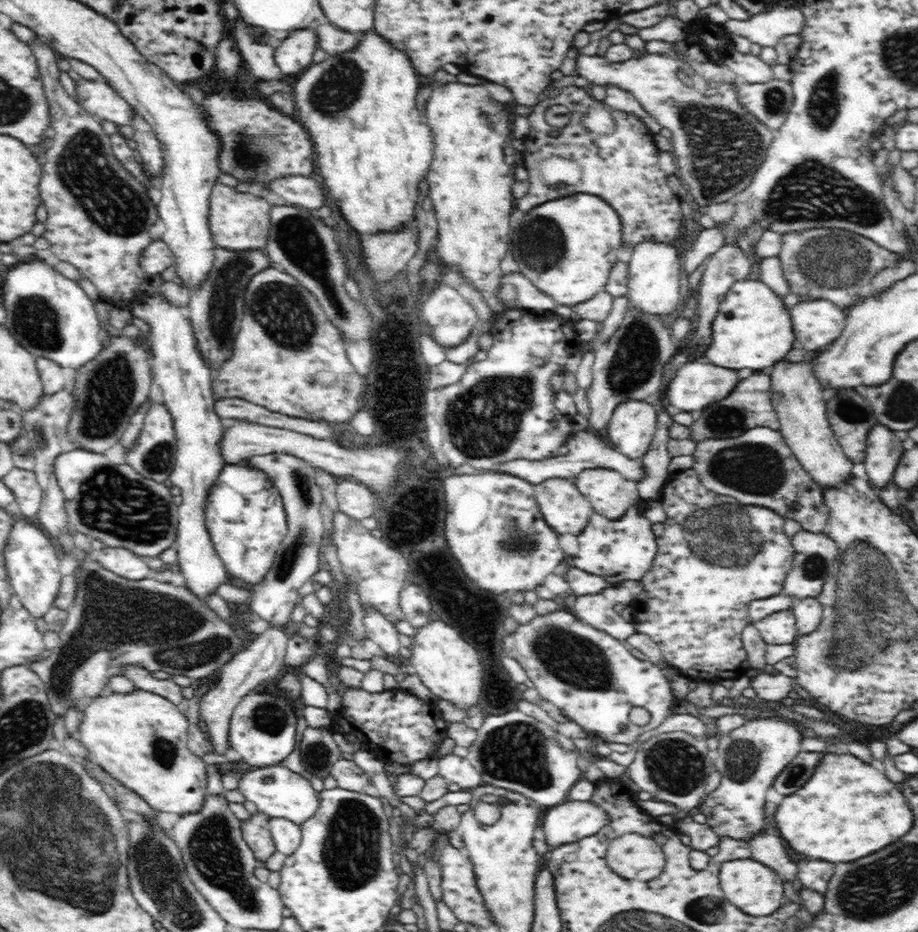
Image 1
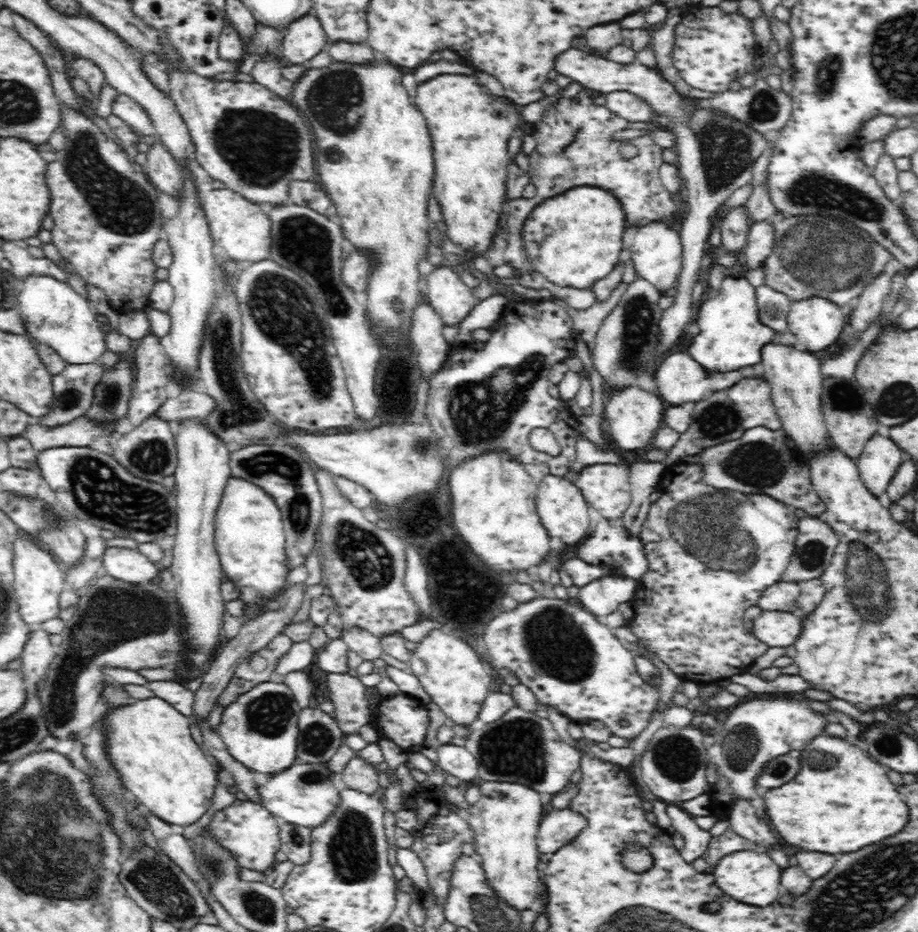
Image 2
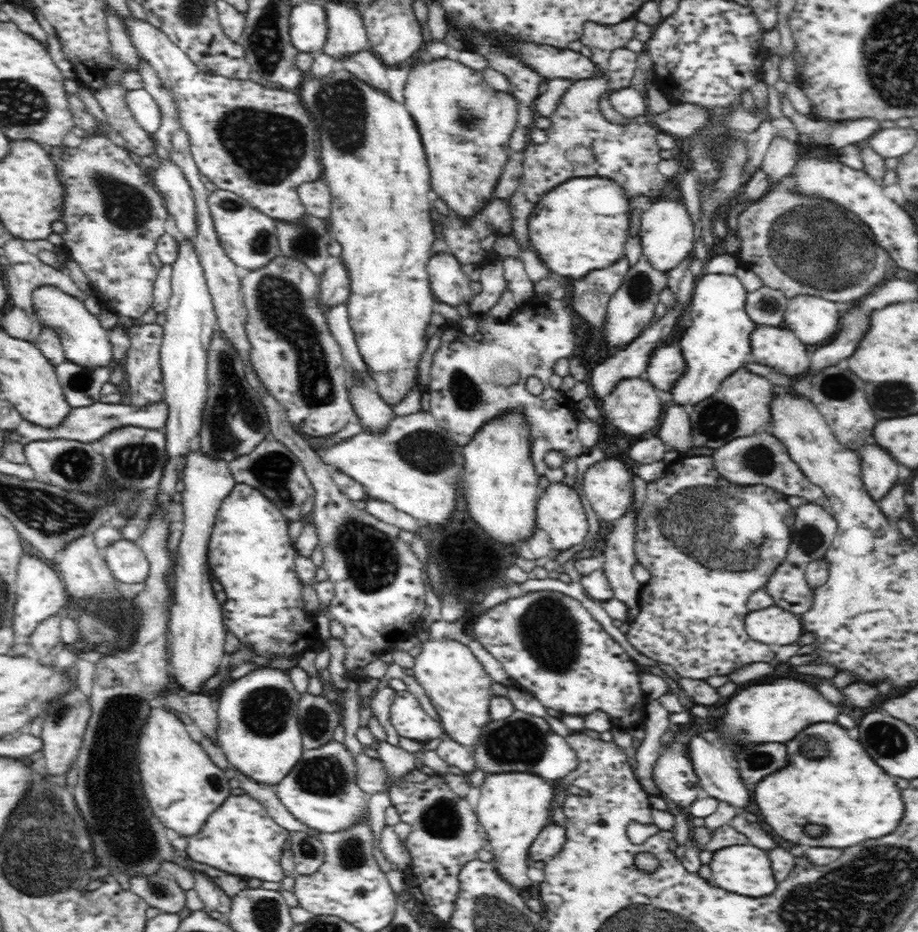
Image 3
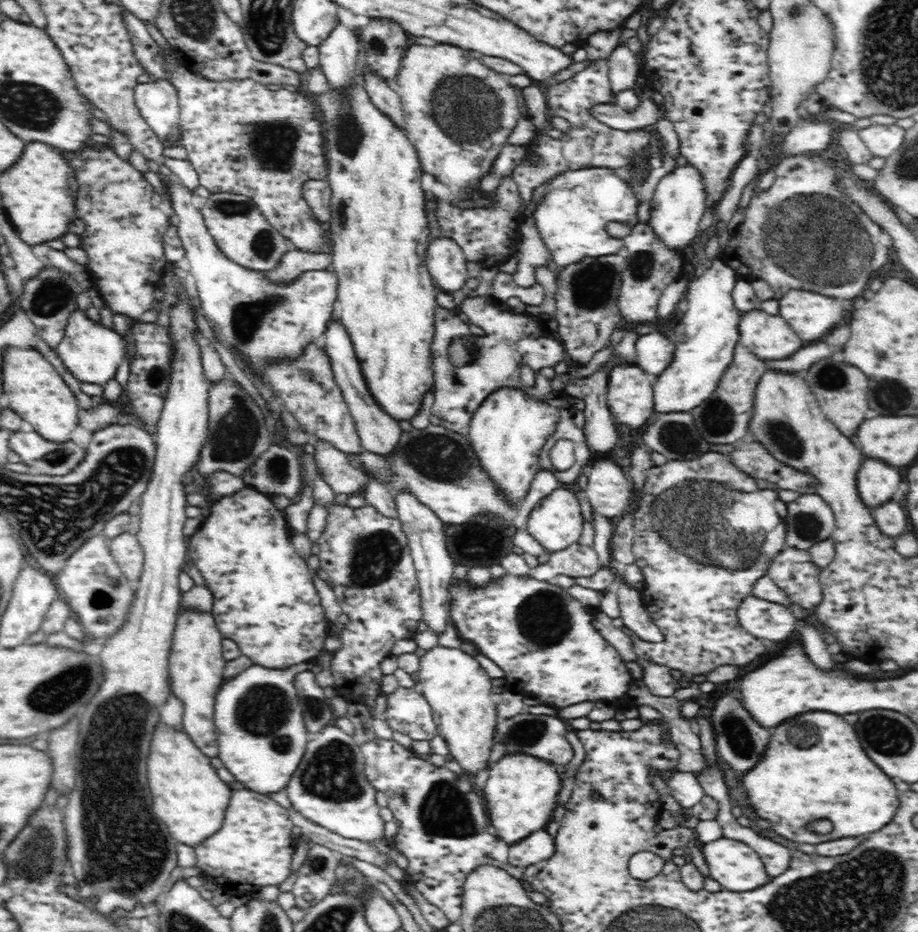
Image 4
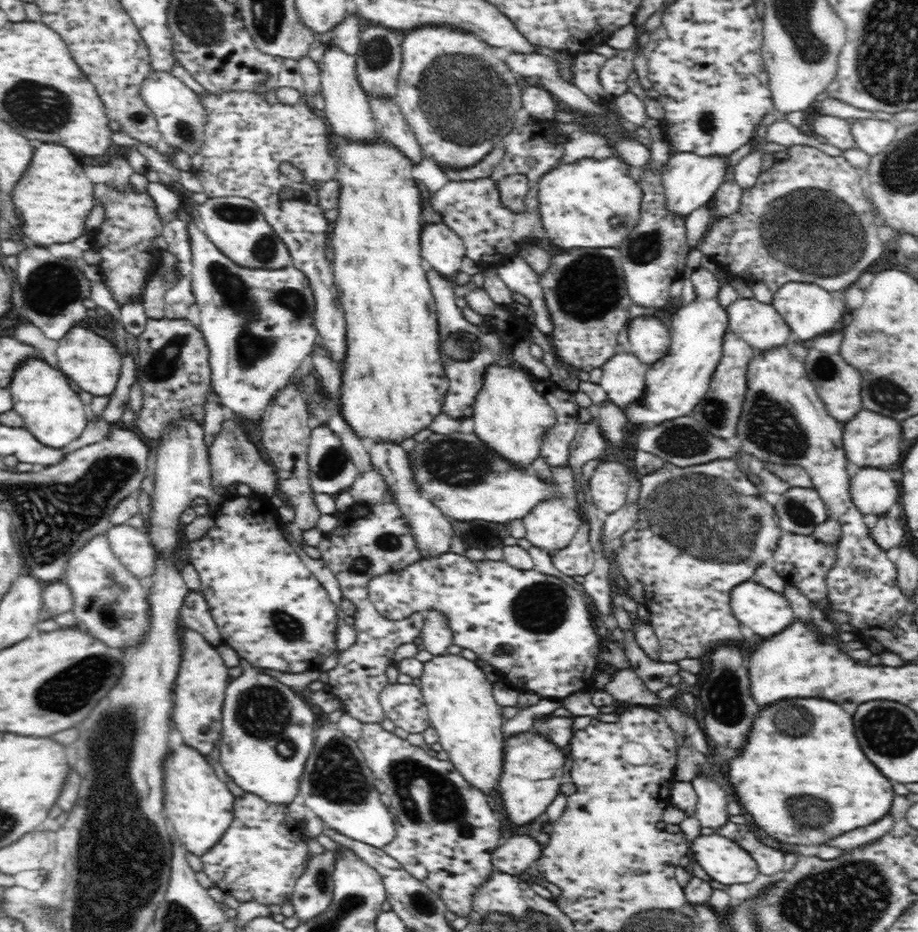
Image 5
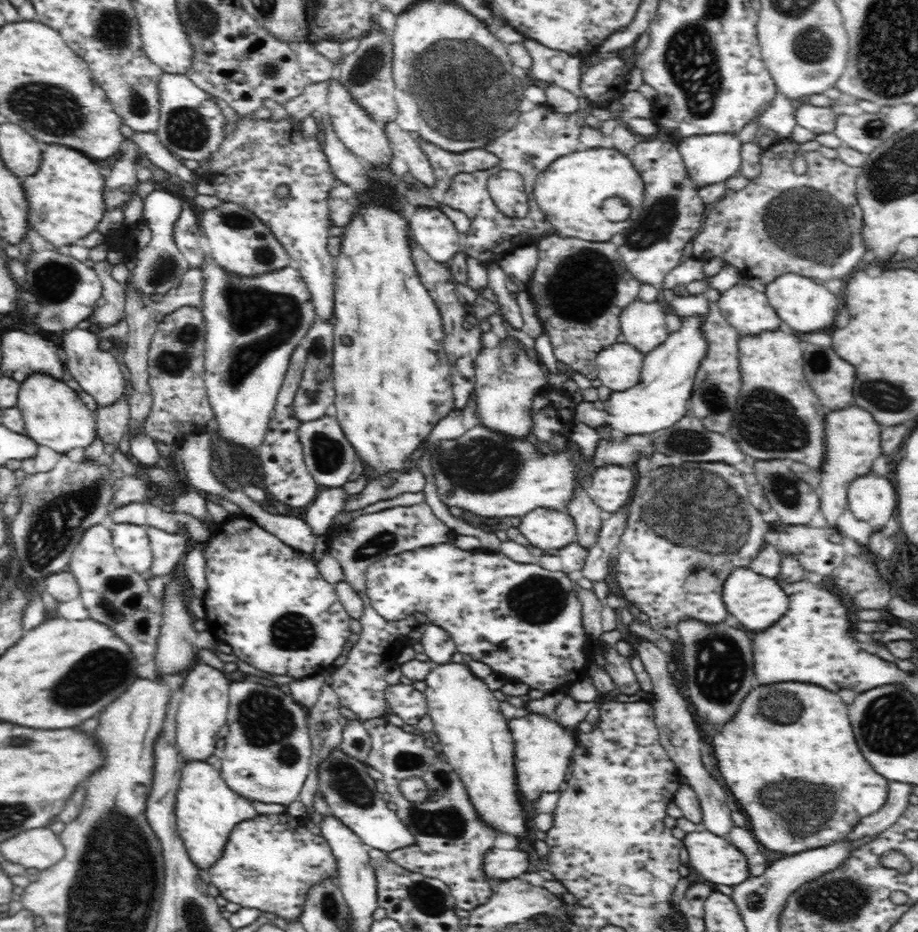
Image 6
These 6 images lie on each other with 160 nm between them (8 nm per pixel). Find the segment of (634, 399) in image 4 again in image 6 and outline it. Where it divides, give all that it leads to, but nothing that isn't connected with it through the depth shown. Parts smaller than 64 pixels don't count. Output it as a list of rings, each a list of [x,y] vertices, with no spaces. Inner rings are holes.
[[[614,343],[597,354],[598,379],[613,391],[628,391],[638,384],[644,353],[628,343]]]

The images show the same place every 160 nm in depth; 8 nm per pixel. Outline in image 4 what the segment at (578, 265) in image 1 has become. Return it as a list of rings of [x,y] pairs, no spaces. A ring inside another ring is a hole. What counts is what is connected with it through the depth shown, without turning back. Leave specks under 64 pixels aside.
[[[582,168],[562,172],[546,185],[542,200],[532,212],[538,232],[552,254],[556,266],[563,268],[585,258],[613,255],[624,246],[622,239],[606,233],[606,222],[618,220],[634,226],[639,222],[637,189],[610,168]]]

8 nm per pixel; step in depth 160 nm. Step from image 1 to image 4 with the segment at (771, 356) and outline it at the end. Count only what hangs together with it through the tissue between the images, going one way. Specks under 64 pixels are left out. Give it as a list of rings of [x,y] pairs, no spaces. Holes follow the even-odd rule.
[[[719,258],[711,261],[710,268],[700,277],[689,281],[688,309],[674,328],[676,343],[674,356],[669,366],[656,376],[653,384],[653,411],[660,414],[666,412],[690,412],[692,408],[710,401],[726,368],[733,363],[738,336],[738,323],[741,311],[733,302],[734,284],[741,277]]]

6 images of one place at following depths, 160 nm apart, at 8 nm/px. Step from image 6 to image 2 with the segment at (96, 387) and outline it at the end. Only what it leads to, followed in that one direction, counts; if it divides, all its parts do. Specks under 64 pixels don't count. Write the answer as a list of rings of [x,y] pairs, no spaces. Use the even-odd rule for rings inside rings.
[[[27,276],[22,292],[18,294],[18,308],[27,336],[52,346],[67,364],[101,362],[107,344],[101,324],[94,317],[96,312],[67,282],[56,281],[50,276]]]

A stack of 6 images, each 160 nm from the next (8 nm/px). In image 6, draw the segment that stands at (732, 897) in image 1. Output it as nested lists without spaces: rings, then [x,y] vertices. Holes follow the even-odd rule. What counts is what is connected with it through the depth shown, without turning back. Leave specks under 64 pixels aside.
[[[699,828],[686,833],[682,844],[688,852],[689,864],[711,883],[736,886],[751,877],[744,853],[726,837]]]

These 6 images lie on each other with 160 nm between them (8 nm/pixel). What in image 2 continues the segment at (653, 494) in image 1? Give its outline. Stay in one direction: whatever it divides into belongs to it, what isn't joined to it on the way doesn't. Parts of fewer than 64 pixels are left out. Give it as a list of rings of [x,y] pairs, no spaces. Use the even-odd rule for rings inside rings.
[[[635,463],[630,466],[631,502],[622,516],[622,526],[629,536],[639,538],[651,502],[650,494],[658,486],[666,465],[661,463]]]

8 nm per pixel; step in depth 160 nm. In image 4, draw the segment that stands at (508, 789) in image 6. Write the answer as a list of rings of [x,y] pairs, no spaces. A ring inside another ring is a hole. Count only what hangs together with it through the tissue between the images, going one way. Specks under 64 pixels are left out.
[[[437,646],[419,659],[419,669],[415,672],[418,683],[413,686],[421,692],[433,712],[433,721],[439,735],[447,742],[448,754],[460,765],[463,772],[475,775],[480,770],[488,770],[490,753],[495,744],[497,727],[497,704],[492,700],[491,676],[478,663],[481,658],[473,658],[458,648]]]

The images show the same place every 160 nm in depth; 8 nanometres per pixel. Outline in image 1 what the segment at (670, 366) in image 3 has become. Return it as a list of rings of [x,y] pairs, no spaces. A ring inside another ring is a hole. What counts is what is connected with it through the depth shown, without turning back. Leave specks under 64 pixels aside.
[[[696,360],[687,361],[681,366],[673,366],[668,372],[666,392],[663,394],[669,404],[680,411],[704,410],[708,404],[726,398],[736,388],[738,380],[742,380],[736,370],[715,364],[702,364]]]

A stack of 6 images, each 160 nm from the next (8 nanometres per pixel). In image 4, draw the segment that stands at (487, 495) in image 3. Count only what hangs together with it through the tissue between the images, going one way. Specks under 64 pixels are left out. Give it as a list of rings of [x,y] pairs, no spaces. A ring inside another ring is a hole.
[[[502,386],[501,390],[490,392],[486,400],[476,408],[469,424],[469,439],[483,472],[498,486],[512,502],[520,502],[526,496],[530,482],[541,468],[542,452],[549,436],[555,433],[561,412],[547,402],[532,398],[522,388]]]

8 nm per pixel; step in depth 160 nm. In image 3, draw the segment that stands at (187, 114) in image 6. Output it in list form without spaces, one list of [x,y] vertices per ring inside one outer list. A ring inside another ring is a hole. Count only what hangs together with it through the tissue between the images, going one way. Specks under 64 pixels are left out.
[[[146,88],[130,90],[126,94],[126,102],[140,126],[146,132],[155,133],[161,125],[162,113],[158,103],[154,101],[154,98],[146,91]]]

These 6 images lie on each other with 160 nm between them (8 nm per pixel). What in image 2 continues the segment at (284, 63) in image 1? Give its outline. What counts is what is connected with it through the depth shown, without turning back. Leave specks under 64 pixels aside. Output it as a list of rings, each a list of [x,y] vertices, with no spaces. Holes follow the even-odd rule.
[[[312,14],[300,16],[286,30],[282,30],[284,48],[282,56],[291,65],[304,64],[326,50],[328,39],[320,20]]]

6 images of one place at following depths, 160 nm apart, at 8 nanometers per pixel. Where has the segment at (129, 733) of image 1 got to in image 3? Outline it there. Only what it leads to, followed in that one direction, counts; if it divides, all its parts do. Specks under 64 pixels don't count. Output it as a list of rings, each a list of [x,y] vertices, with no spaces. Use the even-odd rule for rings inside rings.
[[[152,706],[150,716],[142,727],[137,748],[138,768],[144,794],[153,813],[160,822],[178,836],[190,838],[198,834],[206,824],[210,813],[220,808],[231,795],[229,780],[224,770],[214,764],[199,742],[194,741],[184,727],[183,717],[176,716],[169,709]]]

